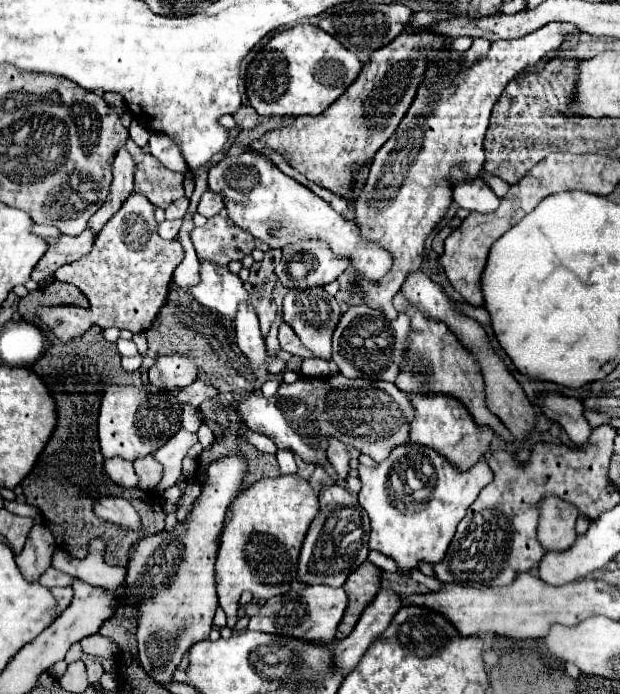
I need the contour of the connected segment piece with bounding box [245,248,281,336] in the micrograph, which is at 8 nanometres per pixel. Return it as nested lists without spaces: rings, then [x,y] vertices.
[[[271,248],[265,252],[265,258],[261,262],[255,262],[251,266],[249,280],[245,282],[245,290],[251,294],[251,304],[259,316],[261,322],[261,334],[267,336],[275,316],[277,316],[277,306],[271,298],[271,290],[275,286],[275,262],[281,260],[281,250]]]

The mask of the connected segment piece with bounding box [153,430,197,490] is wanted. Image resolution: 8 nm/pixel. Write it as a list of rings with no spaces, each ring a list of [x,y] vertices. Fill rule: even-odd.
[[[179,430],[165,446],[153,452],[153,458],[163,466],[163,480],[157,490],[165,490],[177,482],[181,474],[181,462],[187,456],[189,446],[193,446],[195,442],[197,442],[197,434]]]

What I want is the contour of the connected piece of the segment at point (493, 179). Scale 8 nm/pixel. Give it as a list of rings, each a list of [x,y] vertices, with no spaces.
[[[481,170],[479,172],[479,178],[501,198],[501,196],[505,196],[507,194],[507,190],[509,190],[509,184],[507,182],[503,182],[499,176],[493,176],[493,174],[489,174],[487,170]]]

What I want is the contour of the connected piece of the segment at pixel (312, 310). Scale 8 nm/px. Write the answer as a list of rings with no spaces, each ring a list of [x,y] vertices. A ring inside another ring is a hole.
[[[289,290],[283,298],[283,320],[315,358],[331,360],[331,336],[341,320],[341,308],[333,296],[311,296],[311,290]]]

